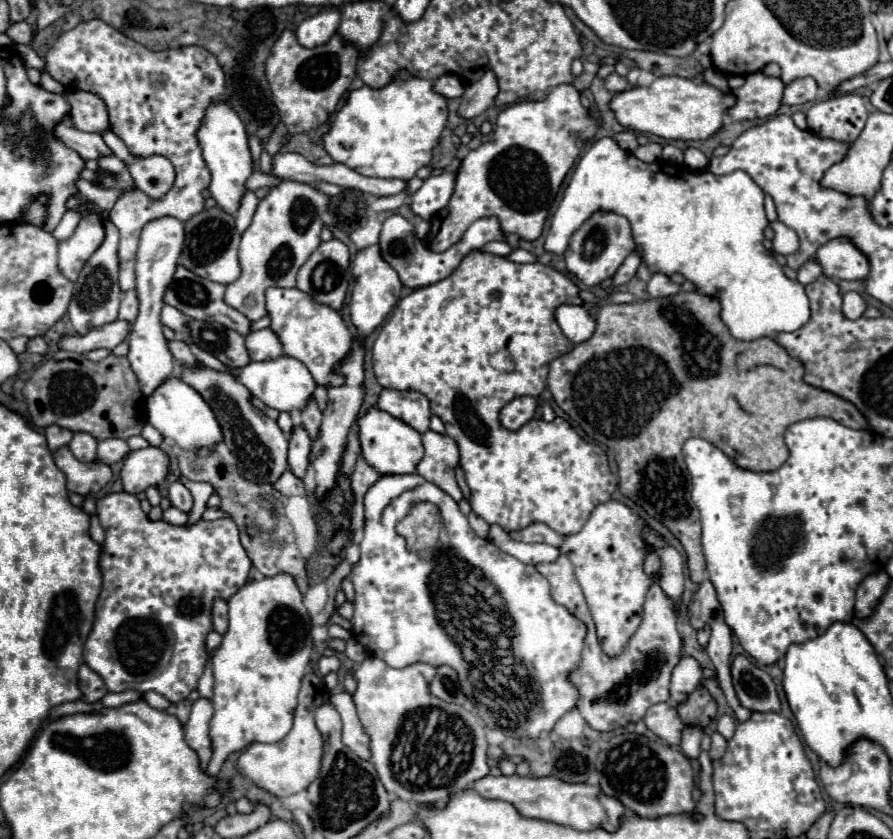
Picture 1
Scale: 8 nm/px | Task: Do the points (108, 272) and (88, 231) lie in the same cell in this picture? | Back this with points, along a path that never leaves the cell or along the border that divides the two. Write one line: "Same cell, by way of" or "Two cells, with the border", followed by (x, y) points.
Two cells, with the border (74, 283), (78, 281), (80, 272), (86, 265), (86, 262), (104, 242), (106, 237), (103, 223), (104, 218)

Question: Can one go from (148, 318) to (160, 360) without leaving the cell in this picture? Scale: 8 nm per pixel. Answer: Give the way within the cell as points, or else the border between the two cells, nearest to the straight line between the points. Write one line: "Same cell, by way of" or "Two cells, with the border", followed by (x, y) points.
Same cell, by way of (151, 339)

